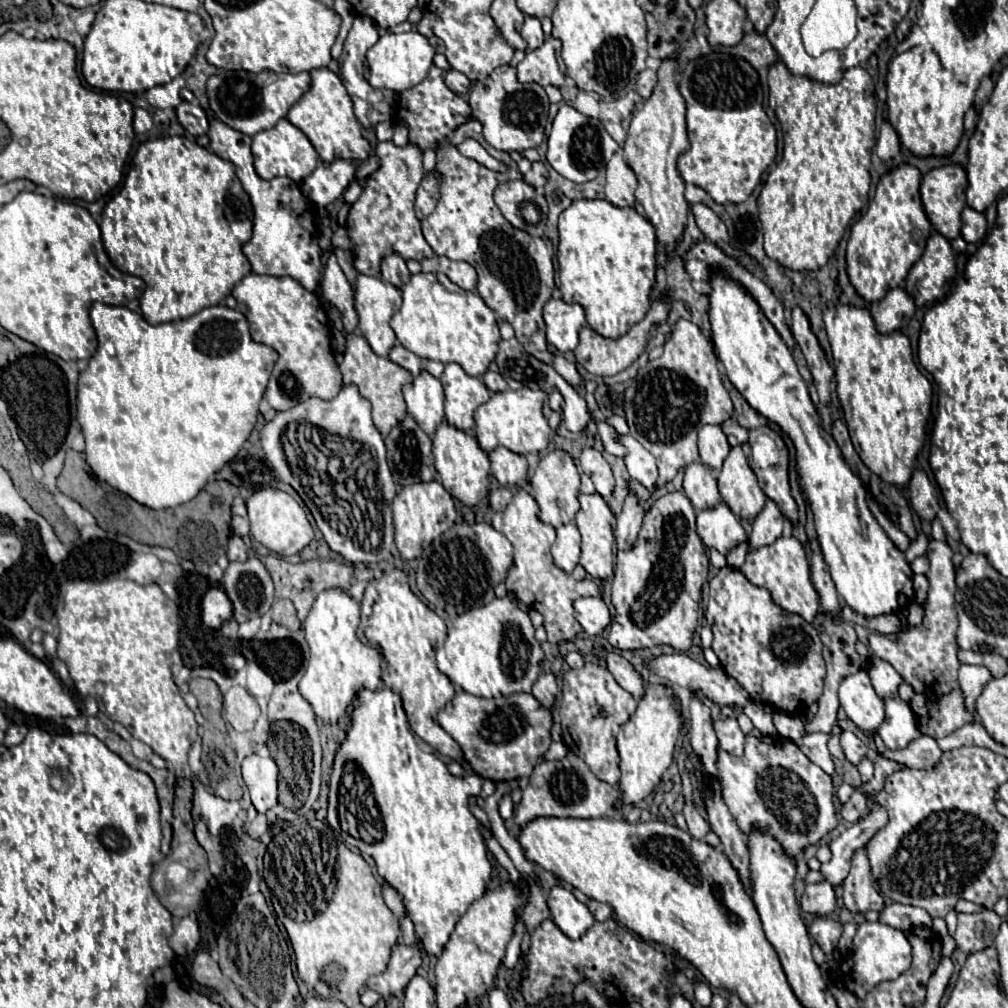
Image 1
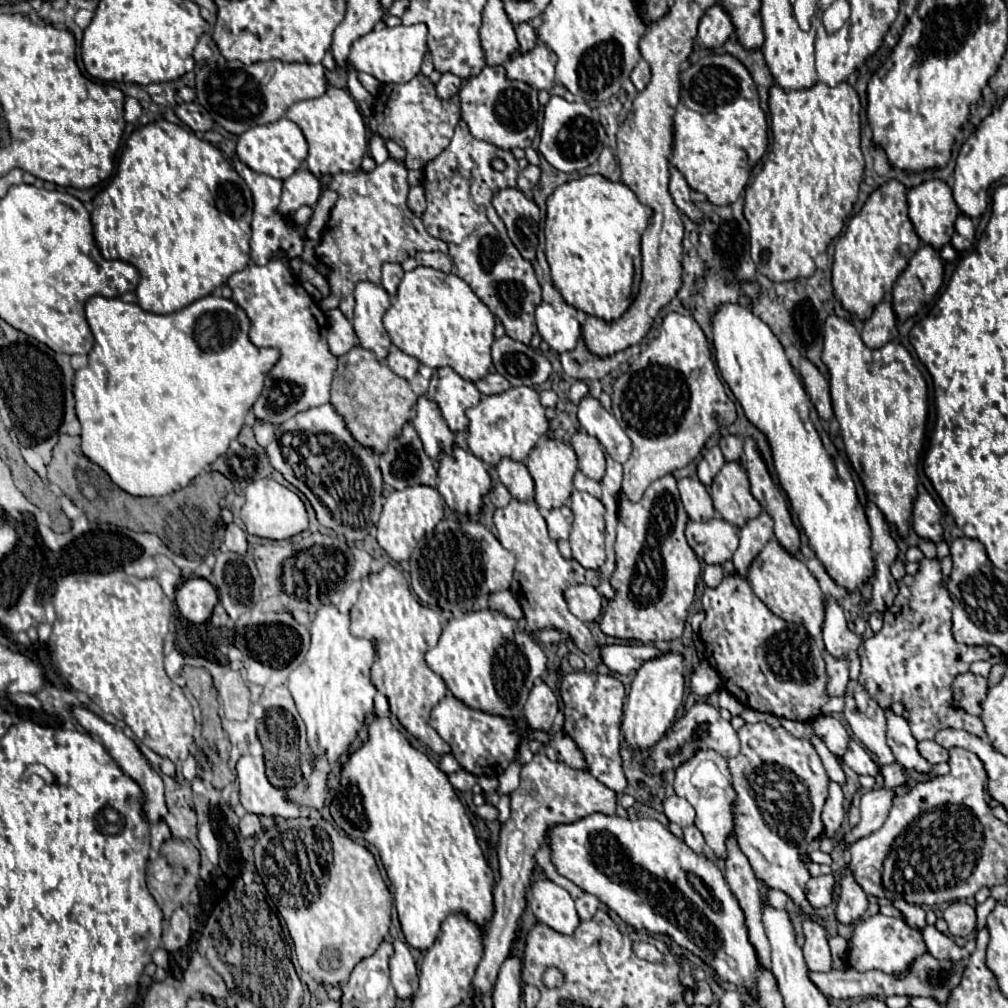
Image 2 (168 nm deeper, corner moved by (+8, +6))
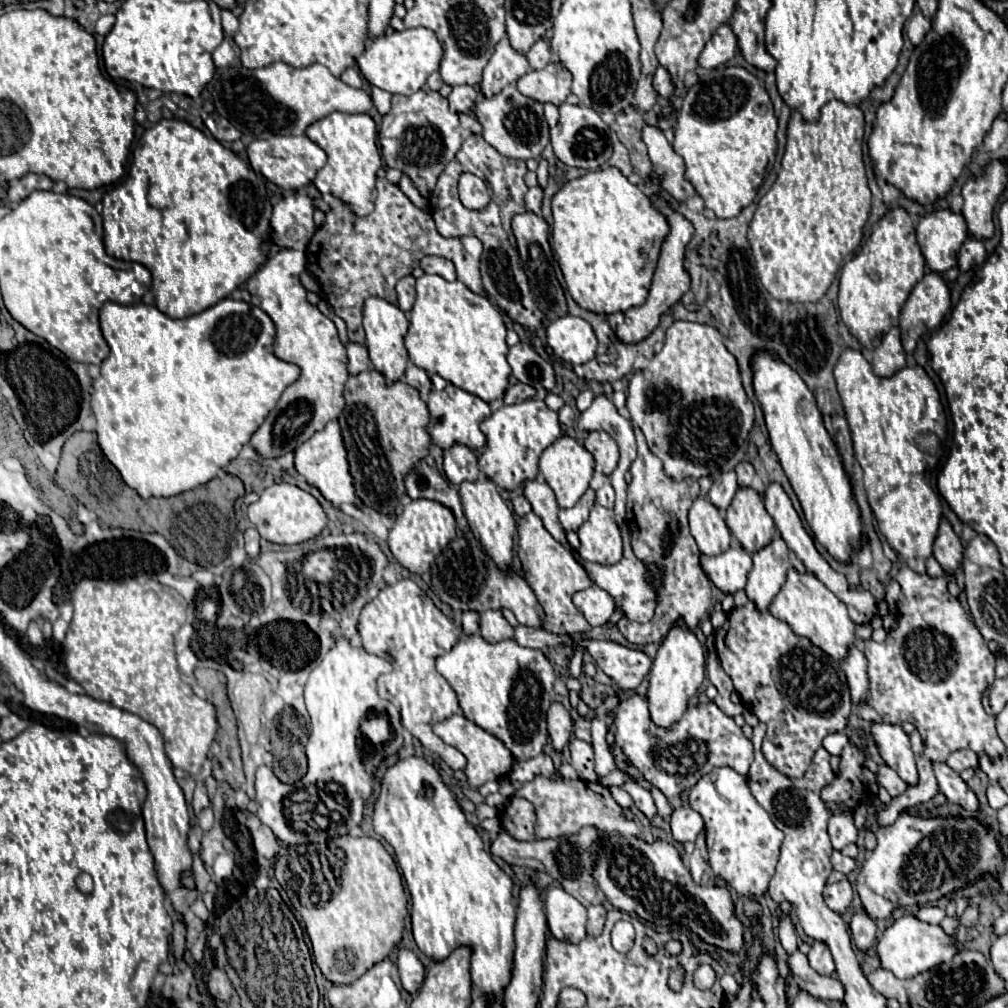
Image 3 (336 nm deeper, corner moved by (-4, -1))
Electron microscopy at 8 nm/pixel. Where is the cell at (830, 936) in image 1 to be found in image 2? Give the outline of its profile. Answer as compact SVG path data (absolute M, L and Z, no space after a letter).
M813 919L803 921L803 933L805 933L805 963L811 971L831 971L831 953L827 945L827 929L819 925Z

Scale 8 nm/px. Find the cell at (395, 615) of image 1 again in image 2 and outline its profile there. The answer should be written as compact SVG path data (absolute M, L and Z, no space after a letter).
M385 565L379 573L371 573L363 579L363 589L357 603L351 607L351 633L355 637L365 637L375 643L377 663L383 669L385 695L391 705L391 713L407 729L409 735L423 741L435 753L449 753L449 745L439 737L439 733L429 725L429 713L447 693L445 681L435 675L425 663L425 651L429 645L423 639L423 607L409 591L409 583L403 573L393 565Z

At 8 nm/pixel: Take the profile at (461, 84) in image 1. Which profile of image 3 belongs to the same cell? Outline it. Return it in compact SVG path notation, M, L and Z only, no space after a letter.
M455 86L453 92L449 94L449 108L453 112L471 114L475 108L477 96L479 96L479 92L473 86Z

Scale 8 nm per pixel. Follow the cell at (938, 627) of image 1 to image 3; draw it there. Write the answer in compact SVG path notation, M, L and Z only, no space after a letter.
M901 564L895 580L901 584L901 594L897 602L899 626L891 630L883 642L867 640L863 648L869 660L867 670L871 682L867 704L873 706L879 712L879 716L889 724L911 722L923 738L925 752L917 760L919 784L909 786L905 794L893 798L893 802L883 812L879 812L881 826L893 824L903 808L919 802L927 802L939 792L939 784L933 774L933 764L945 762L951 752L959 748L969 748L969 750L979 750L983 754L989 754L989 758L1001 758L1005 754L1005 744L999 740L995 730L995 716L989 716L981 702L985 688L995 680L995 656L987 648L985 638L981 638L979 630L971 626L961 602L947 592L945 578L931 578L927 574L917 574L909 570L907 564Z

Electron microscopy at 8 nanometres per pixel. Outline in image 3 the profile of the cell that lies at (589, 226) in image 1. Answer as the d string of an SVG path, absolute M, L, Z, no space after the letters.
M619 168L587 172L567 182L551 202L553 250L573 300L595 314L625 312L645 302L661 244L669 234L665 216Z

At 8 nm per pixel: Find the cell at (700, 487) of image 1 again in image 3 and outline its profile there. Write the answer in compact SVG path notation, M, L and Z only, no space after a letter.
M699 496L689 510L689 530L701 554L717 556L731 546L731 532L721 512L703 496Z

